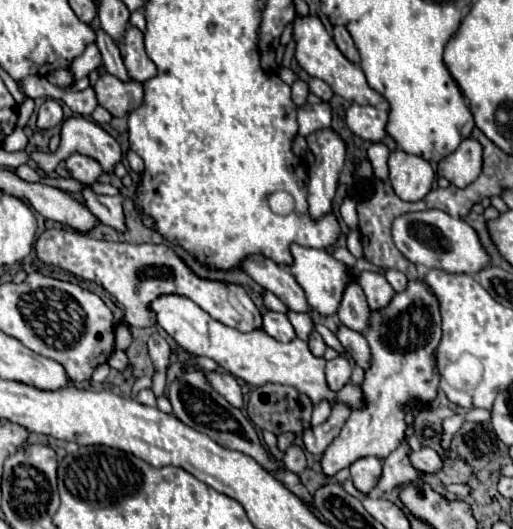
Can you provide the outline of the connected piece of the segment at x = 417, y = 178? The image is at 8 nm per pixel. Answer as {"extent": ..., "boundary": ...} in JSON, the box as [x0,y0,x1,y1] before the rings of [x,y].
{"extent":[388,150,434,202],"boundary":[[[394,150],[388,158],[388,180],[402,200],[416,202],[430,192],[434,170],[424,158]]]}

